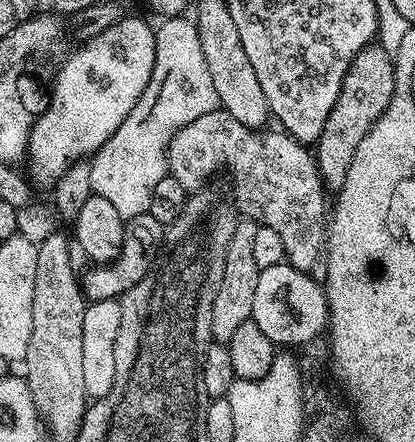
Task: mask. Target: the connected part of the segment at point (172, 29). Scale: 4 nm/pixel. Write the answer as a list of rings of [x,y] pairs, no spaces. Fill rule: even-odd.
[[[167,17],[160,23],[163,24],[154,28],[155,64],[149,85],[145,85],[129,117],[121,121],[121,129],[117,129],[117,133],[113,133],[113,137],[109,137],[109,141],[105,141],[105,145],[101,145],[101,149],[90,160],[92,192],[111,202],[113,209],[117,209],[117,213],[125,221],[146,212],[157,181],[161,181],[169,173],[167,147],[171,143],[172,135],[189,125],[189,121],[219,107],[219,98],[205,65],[205,53],[201,53],[201,41],[194,22],[187,17]]]

